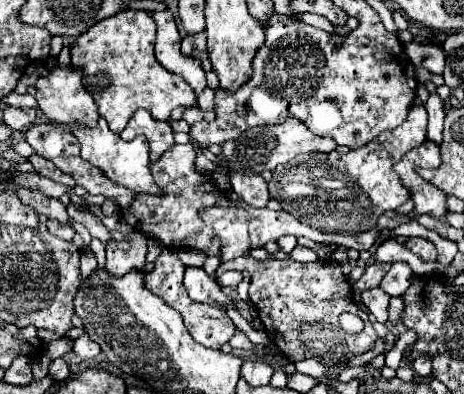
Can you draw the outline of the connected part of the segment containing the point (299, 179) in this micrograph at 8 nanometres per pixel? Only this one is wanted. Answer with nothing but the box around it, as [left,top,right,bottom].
[269,107,427,235]

